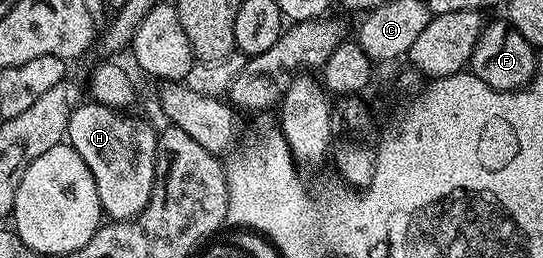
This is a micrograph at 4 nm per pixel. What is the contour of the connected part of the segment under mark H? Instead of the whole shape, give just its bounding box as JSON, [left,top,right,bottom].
[65,101,158,222]

